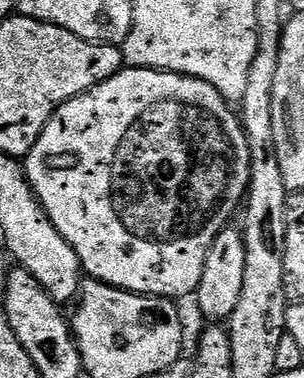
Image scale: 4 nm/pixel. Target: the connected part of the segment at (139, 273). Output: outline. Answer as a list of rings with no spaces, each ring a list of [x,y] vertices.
[[[123,67],[116,75],[92,87],[87,93],[65,101],[54,112],[52,119],[48,119],[40,139],[36,139],[36,147],[32,147],[30,154],[24,158],[26,178],[56,231],[60,231],[60,235],[68,239],[72,251],[76,251],[82,272],[87,278],[102,281],[114,289],[127,289],[129,293],[145,293],[147,297],[179,299],[189,293],[191,296],[197,290],[207,251],[223,229],[233,222],[230,220],[234,212],[243,208],[246,194],[250,192],[250,144],[246,141],[246,131],[239,114],[230,109],[233,109],[231,102],[204,79],[159,69]]]

